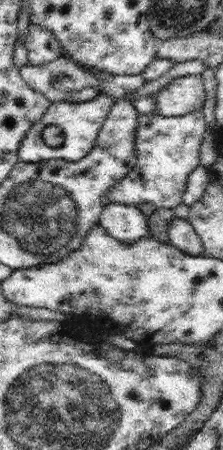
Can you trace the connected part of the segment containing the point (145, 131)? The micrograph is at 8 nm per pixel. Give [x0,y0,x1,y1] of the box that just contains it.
[108,108,207,209]

